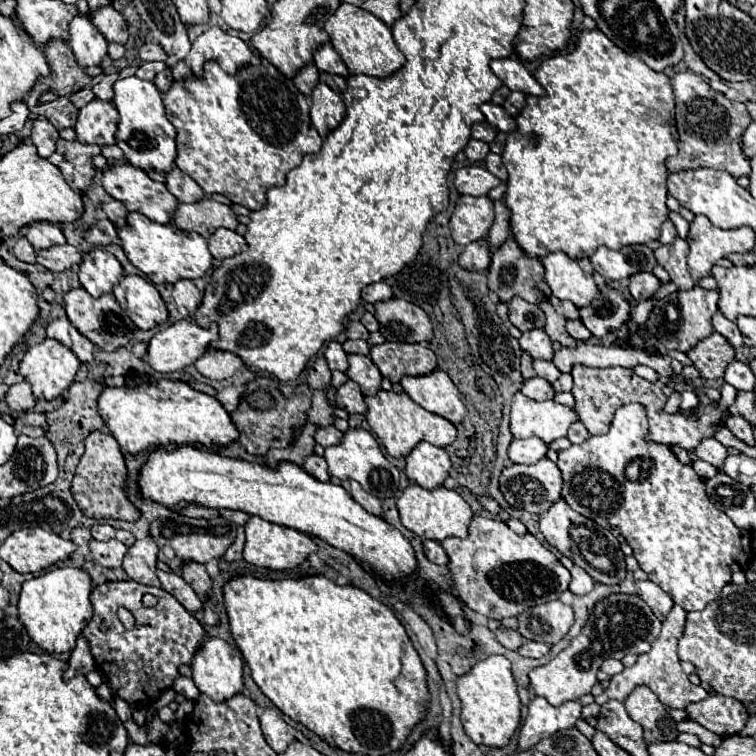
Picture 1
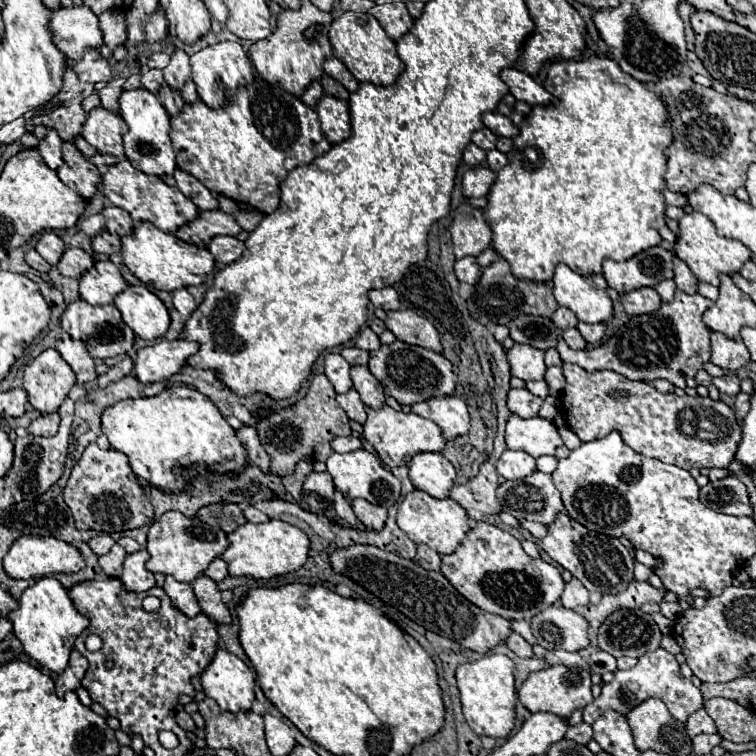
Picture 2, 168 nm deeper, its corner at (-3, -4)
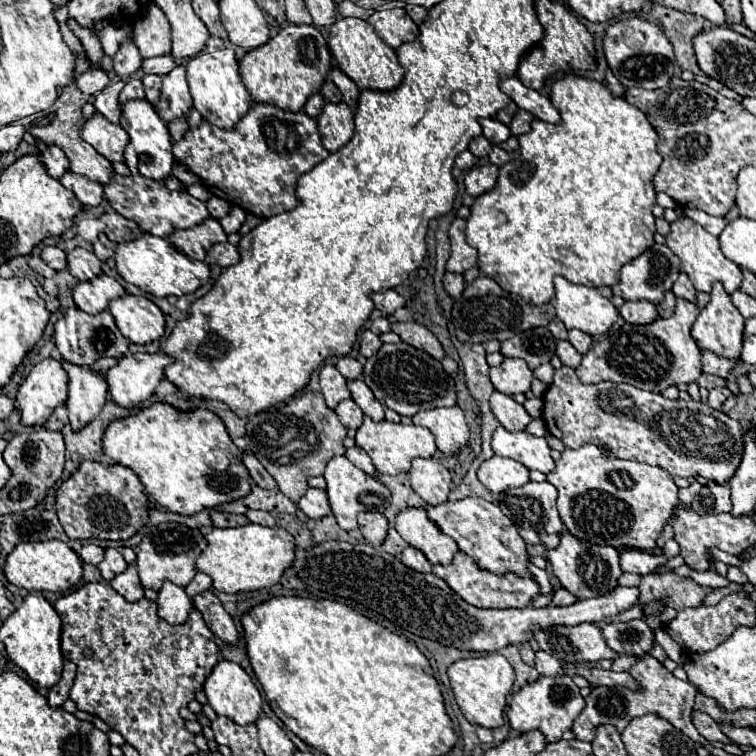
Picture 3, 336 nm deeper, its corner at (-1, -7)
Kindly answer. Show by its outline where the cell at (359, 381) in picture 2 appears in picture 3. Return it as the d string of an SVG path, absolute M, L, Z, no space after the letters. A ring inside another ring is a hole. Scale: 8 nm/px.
M360 379L348 381L348 389L352 393L352 399L356 401L356 405L364 411L364 415L368 415L374 421L382 421L384 419L384 407L376 401L376 397L372 395L372 391L368 389L368 385Z

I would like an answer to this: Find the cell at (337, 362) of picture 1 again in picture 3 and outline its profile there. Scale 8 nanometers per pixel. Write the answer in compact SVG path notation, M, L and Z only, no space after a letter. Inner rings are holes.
M324 365L320 371L320 387L322 397L330 409L336 409L336 405L350 397L350 391L346 387L346 379L336 371L334 365Z

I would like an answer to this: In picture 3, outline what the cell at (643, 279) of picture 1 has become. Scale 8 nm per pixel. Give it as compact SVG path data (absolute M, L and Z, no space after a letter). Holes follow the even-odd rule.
M626 301L620 309L620 315L624 317L626 323L632 323L632 325L646 325L658 319L656 307L648 301Z

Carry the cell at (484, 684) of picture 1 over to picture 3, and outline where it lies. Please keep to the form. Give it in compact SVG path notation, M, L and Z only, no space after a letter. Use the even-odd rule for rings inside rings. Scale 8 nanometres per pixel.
M490 653L484 657L470 657L470 659L454 661L448 667L448 677L450 677L456 703L462 715L470 723L482 725L488 729L500 727L504 723L502 713L506 707L506 695L512 691L512 683L514 683L514 669L504 655Z

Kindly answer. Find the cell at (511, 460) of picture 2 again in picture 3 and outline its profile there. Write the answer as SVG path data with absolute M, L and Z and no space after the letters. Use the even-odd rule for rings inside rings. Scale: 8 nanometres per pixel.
M494 455L480 465L478 481L490 493L504 493L508 489L524 487L530 479L528 479L528 469L522 463Z

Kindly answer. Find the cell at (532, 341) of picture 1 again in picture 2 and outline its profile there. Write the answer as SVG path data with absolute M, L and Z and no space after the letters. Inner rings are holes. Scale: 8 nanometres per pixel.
M514 344L508 350L508 362L510 362L512 374L526 382L544 378L544 372L546 372L544 352L540 352L538 348L532 348L528 344Z

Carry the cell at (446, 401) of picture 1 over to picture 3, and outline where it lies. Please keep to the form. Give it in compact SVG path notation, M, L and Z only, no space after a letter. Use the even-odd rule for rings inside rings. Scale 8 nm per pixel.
M458 405L448 409L420 411L412 417L412 423L430 429L436 437L436 447L448 457L460 453L468 443L468 425Z

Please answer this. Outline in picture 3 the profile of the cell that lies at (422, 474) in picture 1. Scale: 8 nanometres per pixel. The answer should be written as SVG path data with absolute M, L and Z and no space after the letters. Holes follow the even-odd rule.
M414 459L412 469L408 471L412 489L428 503L442 505L448 501L448 493L452 487L450 471L434 459Z

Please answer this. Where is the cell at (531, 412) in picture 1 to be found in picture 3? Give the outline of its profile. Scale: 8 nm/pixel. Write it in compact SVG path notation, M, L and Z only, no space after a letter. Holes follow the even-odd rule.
M498 427L492 437L492 449L500 457L510 457L522 463L526 469L536 469L544 475L554 471L554 461L550 457L550 447L544 437L528 435L526 431L510 433L504 427Z

